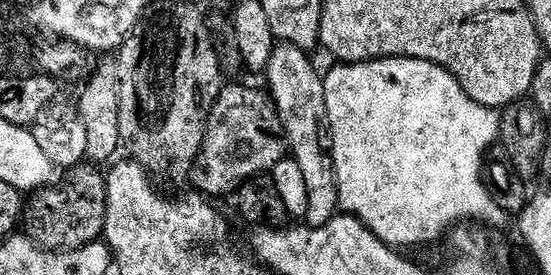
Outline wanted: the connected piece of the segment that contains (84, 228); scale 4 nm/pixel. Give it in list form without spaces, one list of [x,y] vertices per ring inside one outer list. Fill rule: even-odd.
[[[80,164],[71,169],[59,188],[39,191],[26,218],[25,237],[48,252],[68,252],[80,249],[103,237],[105,228],[106,183],[93,165]]]

